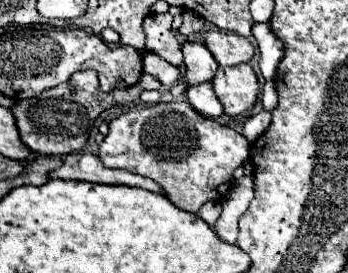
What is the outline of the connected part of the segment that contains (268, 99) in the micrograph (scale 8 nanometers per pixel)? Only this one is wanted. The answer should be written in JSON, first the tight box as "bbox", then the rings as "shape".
{"bbox":[262,80,278,110],"shape":[[[266,80],[262,89],[262,105],[265,110],[274,109],[278,103],[278,96],[274,85],[274,80]]]}

